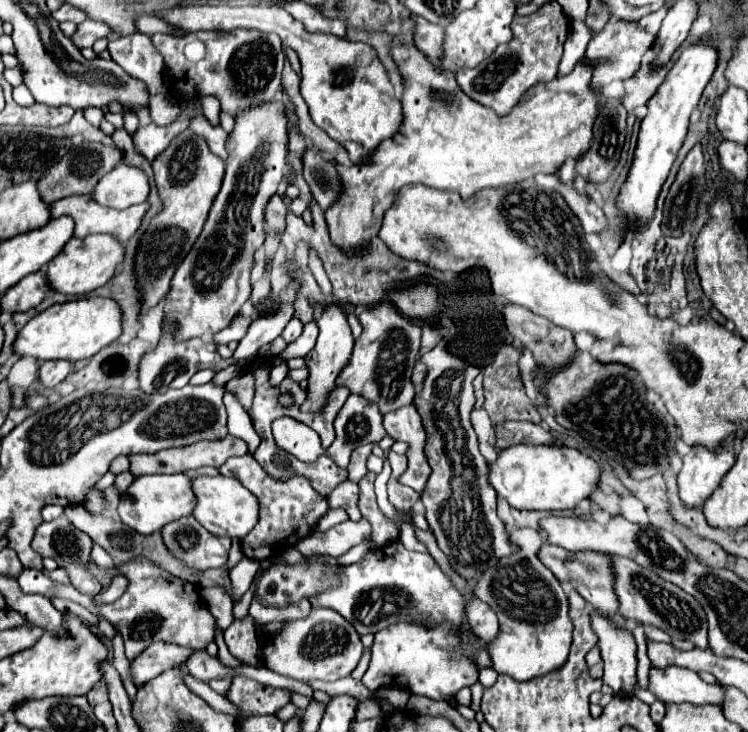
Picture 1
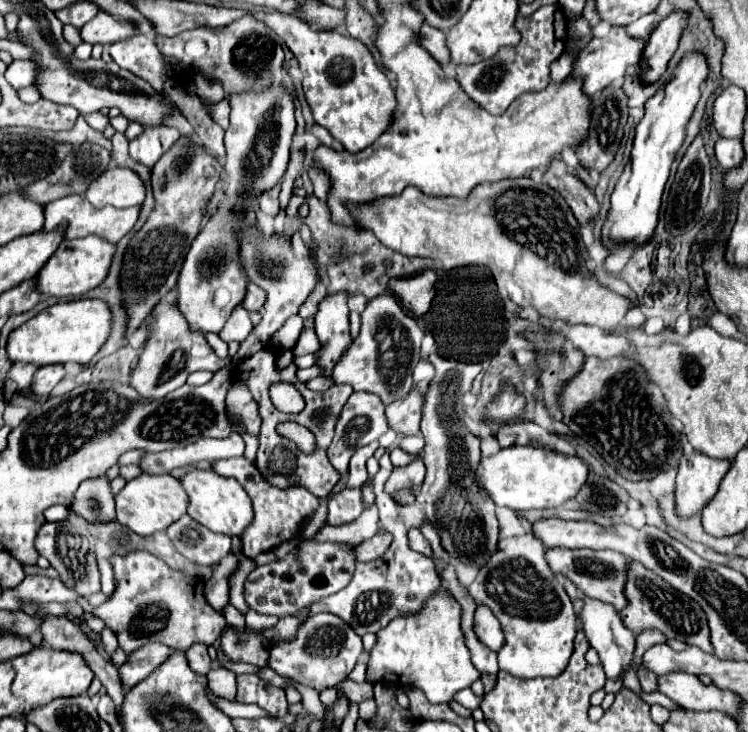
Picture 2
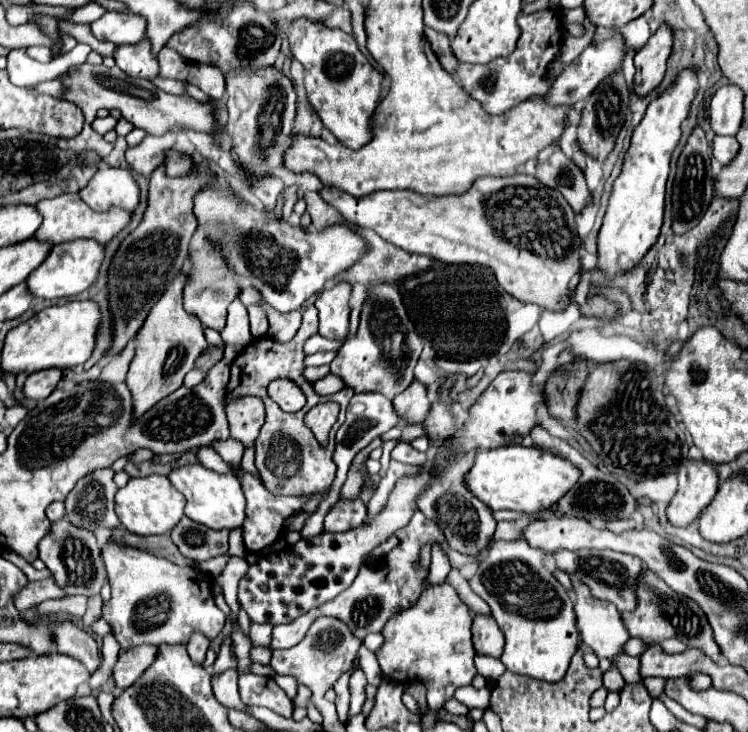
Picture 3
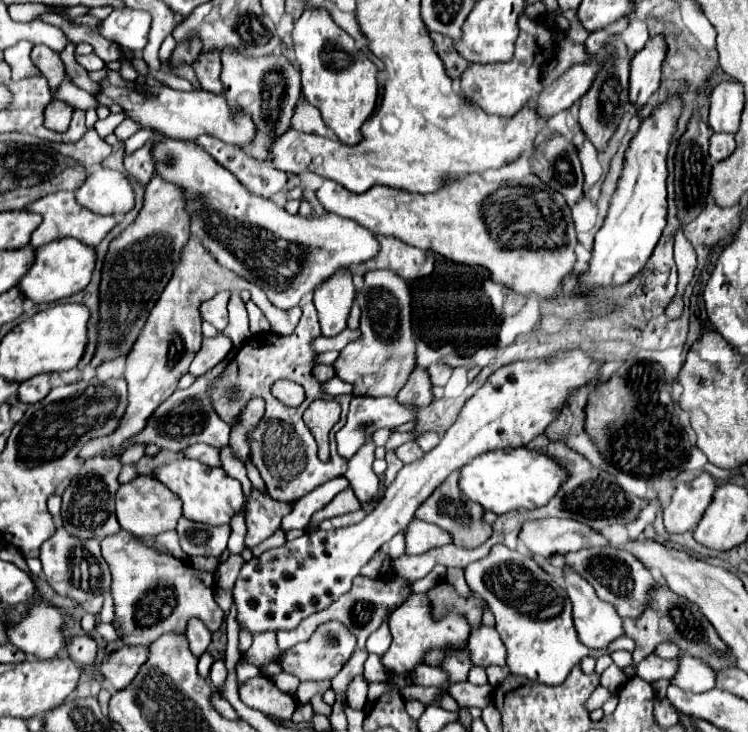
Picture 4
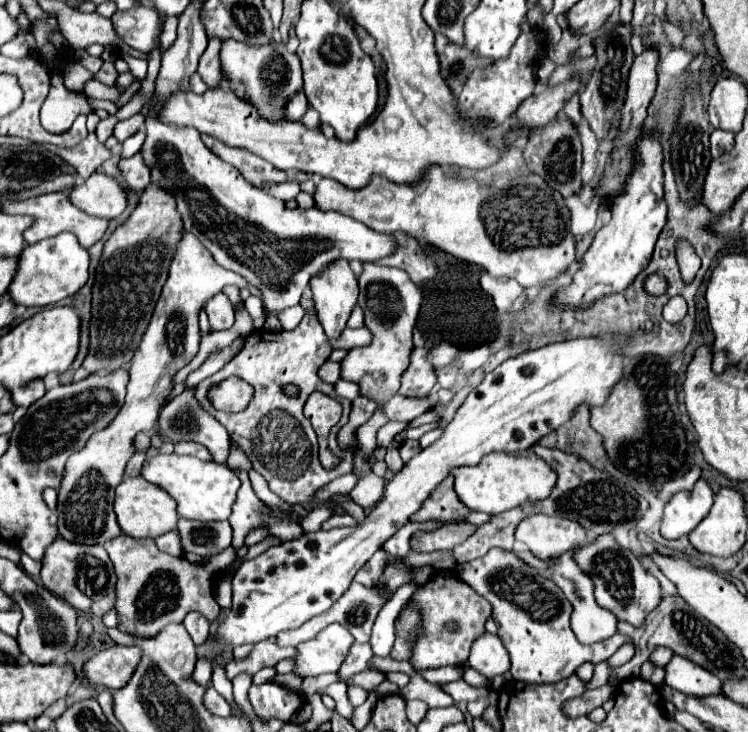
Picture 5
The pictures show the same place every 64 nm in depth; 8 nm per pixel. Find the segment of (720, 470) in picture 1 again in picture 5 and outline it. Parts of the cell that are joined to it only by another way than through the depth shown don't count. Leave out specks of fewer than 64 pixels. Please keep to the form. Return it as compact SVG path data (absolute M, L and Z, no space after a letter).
M700 478L692 492L676 492L664 506L660 534L666 540L678 540L688 536L710 512L714 494L710 486Z

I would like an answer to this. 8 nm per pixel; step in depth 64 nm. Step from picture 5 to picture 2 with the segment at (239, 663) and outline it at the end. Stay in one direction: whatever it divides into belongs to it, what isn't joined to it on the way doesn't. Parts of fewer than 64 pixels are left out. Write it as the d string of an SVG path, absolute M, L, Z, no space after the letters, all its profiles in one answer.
M248 610L246 614L246 628L254 634L262 634L264 630L272 628L276 622L278 622L276 616L262 616L262 614L256 614L254 610Z

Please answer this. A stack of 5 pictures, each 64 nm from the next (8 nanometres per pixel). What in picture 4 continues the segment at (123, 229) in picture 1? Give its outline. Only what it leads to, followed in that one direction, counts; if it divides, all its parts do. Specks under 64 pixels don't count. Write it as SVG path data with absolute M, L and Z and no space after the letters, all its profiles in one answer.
M54 192L48 194L44 198L34 200L34 204L26 206L28 212L36 212L42 216L42 224L36 228L36 232L32 232L30 244L32 246L42 246L50 240L62 238L62 236L72 236L78 238L82 244L90 244L90 246L98 246L102 242L102 238L116 226L118 218L116 216L98 216L86 208L82 208L80 204L76 204L74 200L74 192Z

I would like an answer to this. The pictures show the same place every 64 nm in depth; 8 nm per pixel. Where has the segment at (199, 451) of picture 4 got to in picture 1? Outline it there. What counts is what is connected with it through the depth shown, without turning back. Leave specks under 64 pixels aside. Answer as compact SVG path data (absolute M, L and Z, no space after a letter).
M250 454L230 458L218 470L224 476L230 474L230 476L238 478L242 482L242 486L248 488L250 492L254 492L254 496L258 498L260 520L254 526L254 530L242 538L242 552L244 552L246 558L266 560L266 558L278 554L280 550L296 544L300 538L306 538L312 532L312 528L316 526L316 522L328 512L326 498L320 496L310 486L310 482L306 478L294 476L286 482L272 480Z

